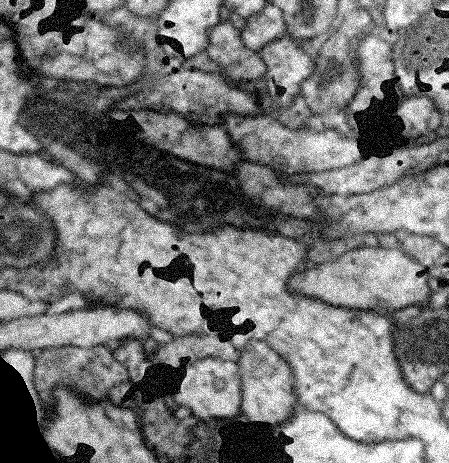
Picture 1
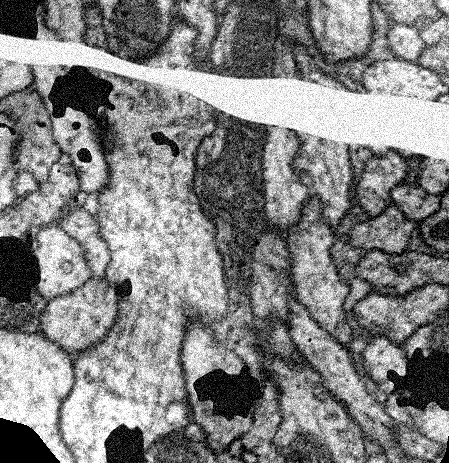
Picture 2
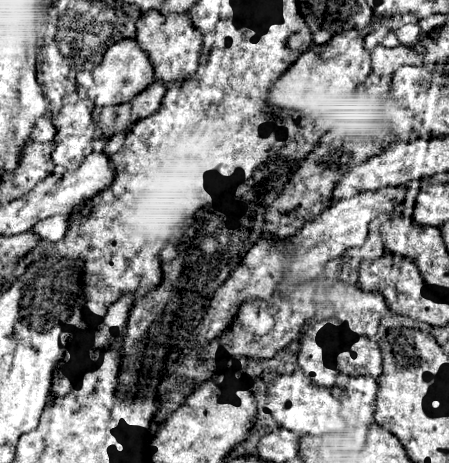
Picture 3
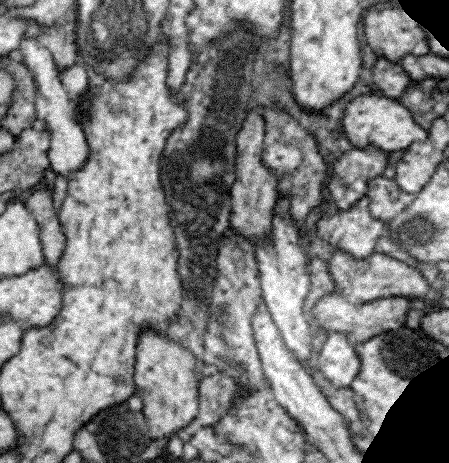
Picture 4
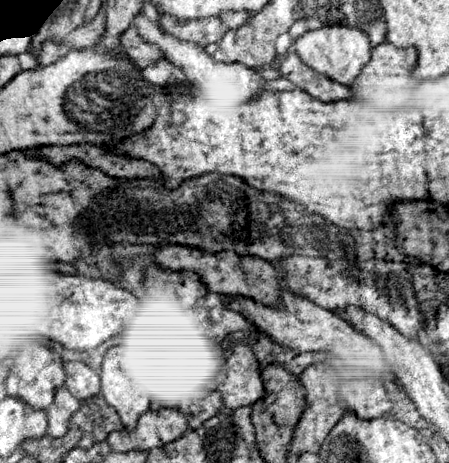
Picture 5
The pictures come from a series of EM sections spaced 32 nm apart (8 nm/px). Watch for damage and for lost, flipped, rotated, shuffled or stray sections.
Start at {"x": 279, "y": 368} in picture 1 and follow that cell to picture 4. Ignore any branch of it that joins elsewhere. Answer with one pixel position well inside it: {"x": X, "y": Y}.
{"x": 34, "y": 299}

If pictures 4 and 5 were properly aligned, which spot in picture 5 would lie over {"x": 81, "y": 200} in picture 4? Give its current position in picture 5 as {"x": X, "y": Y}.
{"x": 273, "y": 106}

